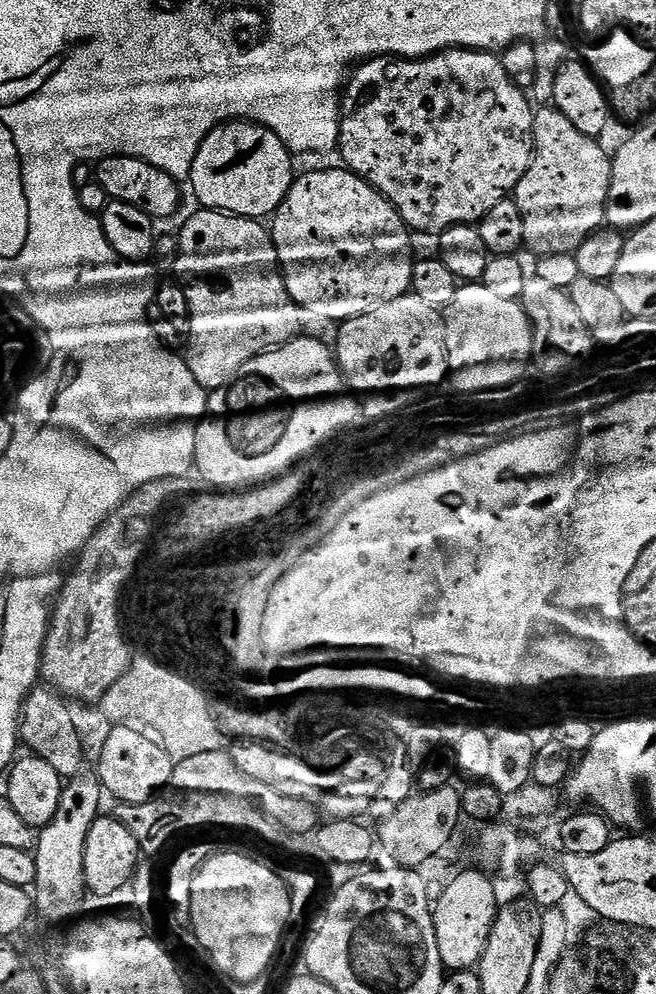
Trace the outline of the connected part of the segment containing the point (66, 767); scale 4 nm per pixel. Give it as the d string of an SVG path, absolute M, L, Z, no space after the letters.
M40 686L28 693L20 714L19 739L29 753L41 756L62 778L75 778L81 775L80 768L84 760L84 744L80 741L80 732L72 721L69 705L55 691Z

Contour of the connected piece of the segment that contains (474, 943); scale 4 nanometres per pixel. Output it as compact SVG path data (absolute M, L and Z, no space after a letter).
M457 871L443 885L440 897L435 897L432 917L434 934L438 938L438 954L448 970L472 970L479 965L494 926L498 911L496 888L488 876L480 872Z

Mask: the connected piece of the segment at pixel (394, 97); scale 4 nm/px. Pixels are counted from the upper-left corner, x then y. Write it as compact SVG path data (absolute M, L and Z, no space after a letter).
M445 48L434 56L419 60L403 58L369 58L359 65L360 68L347 81L343 89L338 121L338 152L343 167L361 176L370 187L376 189L393 204L396 212L404 219L413 233L433 232L439 234L445 228L456 224L475 225L492 207L502 202L515 189L517 182L524 176L534 151L529 133L532 131L533 105L528 105L525 89L519 88L506 74L500 56L495 51L482 52L474 48Z

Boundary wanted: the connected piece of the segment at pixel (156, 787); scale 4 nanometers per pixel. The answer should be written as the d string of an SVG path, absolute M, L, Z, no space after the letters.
M112 726L107 730L108 737L100 748L98 783L101 789L123 804L141 804L152 799L172 777L173 761L162 750L158 750L154 742L142 738L142 734L134 730L119 726Z

